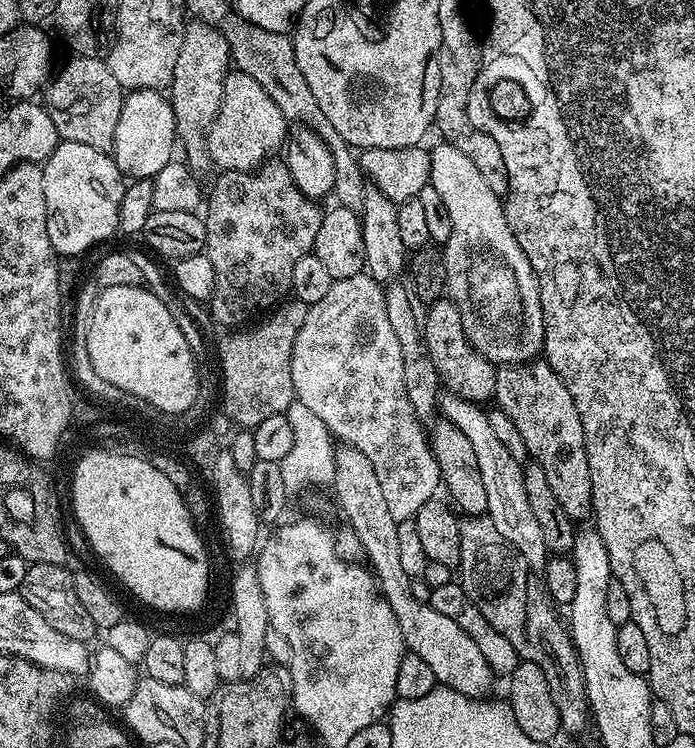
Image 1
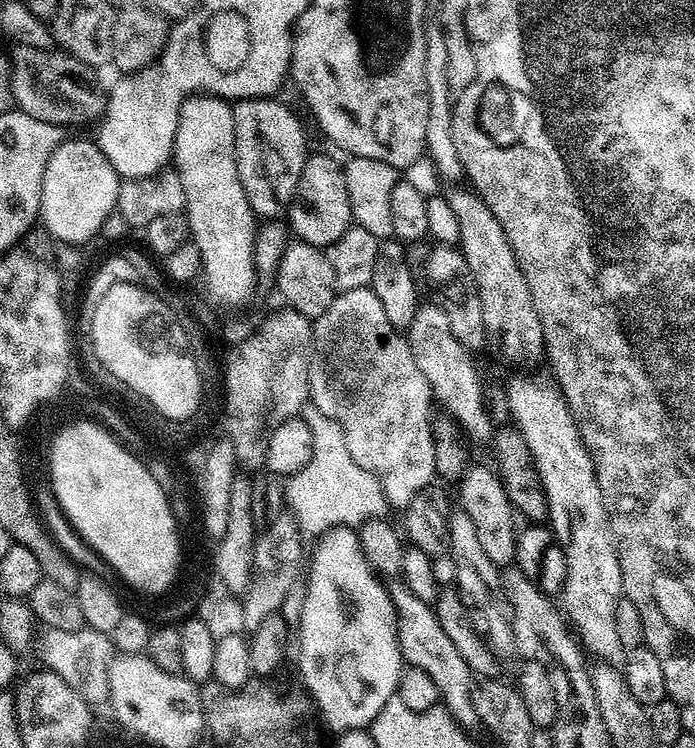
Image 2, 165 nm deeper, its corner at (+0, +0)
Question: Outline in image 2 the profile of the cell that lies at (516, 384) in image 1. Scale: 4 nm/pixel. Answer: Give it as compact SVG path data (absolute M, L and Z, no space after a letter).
M452 186L450 190L447 189L446 195L450 202L451 209L454 214L458 214L458 230L460 231L460 242L458 245L459 251L464 253L466 258L466 266L470 266L470 274L474 274L474 286L478 286L478 298L482 302L482 322L484 323L484 335L486 337L487 347L493 348L502 359L508 364L536 364L542 360L544 356L544 335L542 334L542 322L538 318L538 310L534 310L534 302L530 298L530 290L526 286L526 278L522 274L522 270L518 266L518 262L514 258L514 250L510 246L510 242L506 238L506 234L502 230L502 226L498 222L498 218L494 218L494 214L490 210L490 206L486 206L483 198L476 193L471 187L456 188L460 186Z

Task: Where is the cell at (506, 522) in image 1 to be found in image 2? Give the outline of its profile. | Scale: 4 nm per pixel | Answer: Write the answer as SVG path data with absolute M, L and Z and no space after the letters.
M421 303L414 314L414 322L406 330L408 345L418 362L418 370L426 374L426 382L432 391L432 399L440 404L445 413L459 426L461 432L473 445L487 445L491 441L494 423L484 408L481 373L476 373L476 364L472 361L473 353L454 338L450 330L450 318L440 309L439 304Z

